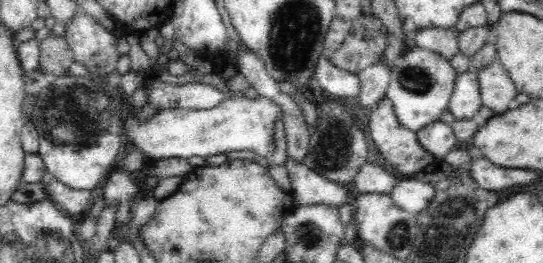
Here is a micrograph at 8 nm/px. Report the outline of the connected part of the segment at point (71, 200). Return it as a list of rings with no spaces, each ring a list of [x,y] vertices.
[[[47,171],[44,172],[41,182],[45,187],[47,198],[65,213],[79,214],[79,212],[85,212],[91,205],[89,202],[91,190],[69,188]]]

